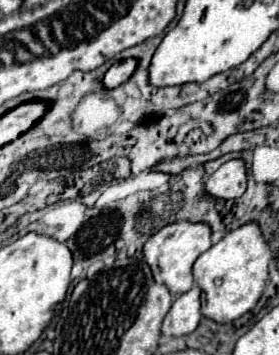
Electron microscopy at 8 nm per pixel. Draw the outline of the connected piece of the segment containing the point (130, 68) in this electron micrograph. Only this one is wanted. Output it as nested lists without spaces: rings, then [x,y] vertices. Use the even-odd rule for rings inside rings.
[[[123,59],[123,61],[117,61],[117,63],[113,63],[111,67],[109,67],[109,71],[105,73],[105,77],[103,77],[103,85],[107,87],[107,89],[115,89],[115,87],[119,87],[121,83],[125,83],[125,81],[129,81],[129,77],[135,73],[135,69],[137,69],[137,59]]]

